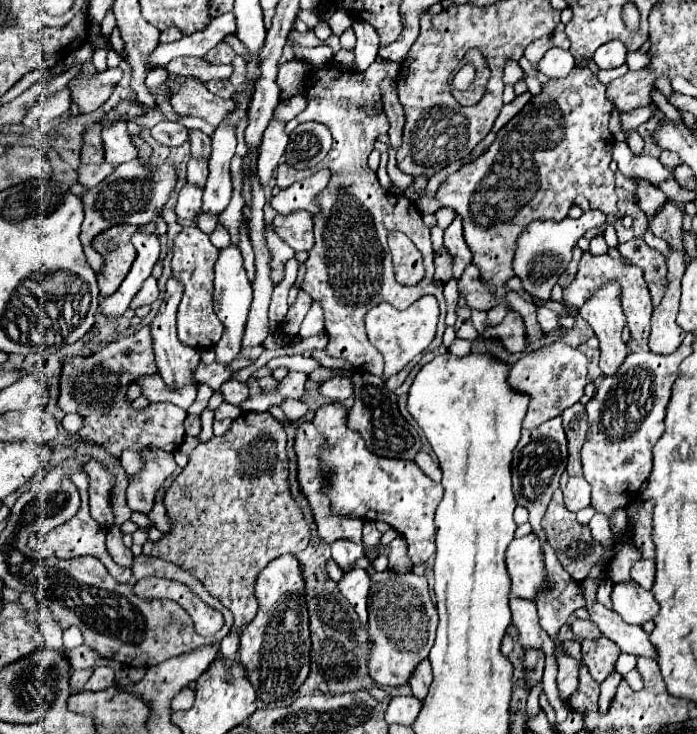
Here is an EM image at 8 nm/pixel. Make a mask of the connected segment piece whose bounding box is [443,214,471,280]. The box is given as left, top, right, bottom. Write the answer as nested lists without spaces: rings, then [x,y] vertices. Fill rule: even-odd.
[[[455,214],[455,220],[449,224],[449,228],[445,228],[445,244],[443,246],[449,252],[449,256],[453,258],[453,278],[457,280],[463,274],[465,266],[471,264],[471,252],[463,240],[459,214]]]

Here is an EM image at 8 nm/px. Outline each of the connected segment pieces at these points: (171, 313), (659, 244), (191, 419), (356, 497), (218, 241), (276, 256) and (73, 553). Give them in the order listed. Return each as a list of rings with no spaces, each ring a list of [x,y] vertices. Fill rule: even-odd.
[[[171,276],[169,282],[167,282],[167,292],[165,292],[165,298],[161,302],[161,308],[159,308],[157,316],[153,318],[153,322],[149,324],[151,338],[153,338],[153,350],[155,350],[155,362],[157,362],[157,368],[159,368],[159,376],[165,380],[165,384],[169,388],[183,388],[183,386],[197,386],[199,384],[195,380],[195,368],[201,362],[199,350],[183,344],[177,338],[175,312],[177,312],[177,306],[181,302],[181,296],[183,296],[183,286],[179,286],[179,282],[175,282],[175,278]]]
[[[646,231],[643,239],[651,248],[661,252],[663,256],[669,256],[671,250],[669,250],[667,243],[664,240],[657,238],[652,232]]]
[[[189,414],[185,418],[185,436],[199,436],[201,432],[201,416]]]
[[[323,404],[315,410],[313,424],[317,432],[323,436],[325,444],[321,446],[321,472],[323,472],[323,488],[321,492],[331,502],[331,512],[335,516],[347,516],[347,518],[361,518],[371,522],[387,522],[391,528],[395,528],[399,534],[405,536],[409,546],[409,558],[413,564],[425,564],[435,554],[435,526],[433,526],[433,514],[437,504],[443,496],[443,486],[435,484],[429,476],[423,474],[423,470],[413,460],[395,460],[395,458],[383,458],[367,450],[365,440],[359,432],[351,430],[347,426],[347,410],[343,404]]]
[[[217,224],[217,228],[209,234],[209,238],[211,238],[211,242],[221,250],[221,248],[225,248],[229,242],[227,240],[231,240],[231,236],[229,236],[229,232],[227,232],[227,228],[225,226],[221,226],[221,224]]]
[[[265,230],[265,234],[267,234],[267,246],[271,250],[271,258],[273,258],[271,260],[271,266],[273,266],[273,276],[271,278],[277,284],[279,278],[281,278],[281,272],[283,272],[283,262],[287,262],[289,258],[293,258],[295,252],[273,230]]]
[[[84,471],[78,472],[71,476],[71,481],[79,488],[79,494],[81,498],[81,504],[79,512],[75,514],[75,518],[71,518],[69,522],[61,524],[59,528],[53,528],[49,534],[47,534],[47,544],[53,548],[55,556],[57,558],[79,558],[79,556],[95,556],[95,558],[101,558],[101,562],[107,566],[109,574],[117,580],[117,582],[129,582],[131,578],[131,568],[123,568],[119,564],[115,564],[111,560],[111,556],[107,554],[105,550],[105,534],[107,530],[103,526],[99,526],[91,514],[89,514],[89,482],[87,482],[87,474]]]

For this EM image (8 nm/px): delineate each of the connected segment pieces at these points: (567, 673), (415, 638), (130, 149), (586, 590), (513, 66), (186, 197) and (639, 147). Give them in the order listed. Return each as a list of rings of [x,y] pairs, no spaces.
[[[555,640],[555,648],[557,648],[557,664],[559,664],[557,686],[559,686],[563,702],[567,704],[569,696],[573,694],[573,690],[577,686],[577,662],[559,650],[559,640]]]
[[[369,568],[367,572],[371,574],[371,598],[367,602],[367,610],[369,610],[369,634],[373,644],[369,658],[369,674],[381,686],[401,686],[409,680],[415,666],[429,656],[437,628],[437,610],[429,598],[425,576],[417,576],[413,572],[395,574],[391,570],[375,572],[373,568]]]
[[[123,120],[105,124],[101,130],[101,138],[103,138],[105,160],[109,164],[119,166],[135,158],[135,146],[131,146],[131,138],[129,138],[129,132]]]
[[[597,566],[591,572],[591,578],[583,580],[583,594],[587,598],[587,610],[589,610],[591,620],[599,626],[603,636],[613,640],[621,648],[621,652],[657,660],[655,644],[649,640],[649,634],[641,626],[633,626],[633,624],[623,622],[623,618],[619,618],[619,614],[615,614],[613,610],[605,608],[603,604],[599,604],[595,600],[597,586],[603,578],[605,578],[603,570],[599,570],[599,566]]]
[[[509,60],[509,62],[505,64],[505,76],[503,76],[505,84],[511,84],[511,86],[513,86],[517,80],[521,80],[521,76],[523,76],[523,70],[521,70],[521,66],[519,66],[517,62]]]
[[[187,182],[181,188],[179,198],[177,198],[177,206],[175,206],[177,218],[185,218],[185,220],[195,218],[195,214],[201,210],[201,198],[203,198],[203,188]]]
[[[627,130],[625,136],[627,136],[627,144],[629,144],[631,152],[633,152],[635,156],[641,156],[641,154],[643,154],[643,146],[645,146],[641,134],[639,134],[637,130]]]

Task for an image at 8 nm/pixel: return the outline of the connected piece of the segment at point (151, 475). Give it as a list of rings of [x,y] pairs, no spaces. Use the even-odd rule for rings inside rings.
[[[143,448],[139,450],[139,456],[143,460],[143,468],[139,474],[131,476],[127,486],[127,504],[131,510],[149,514],[157,490],[165,482],[167,474],[173,474],[177,468],[177,462],[173,458],[173,452],[157,450],[157,448]]]

